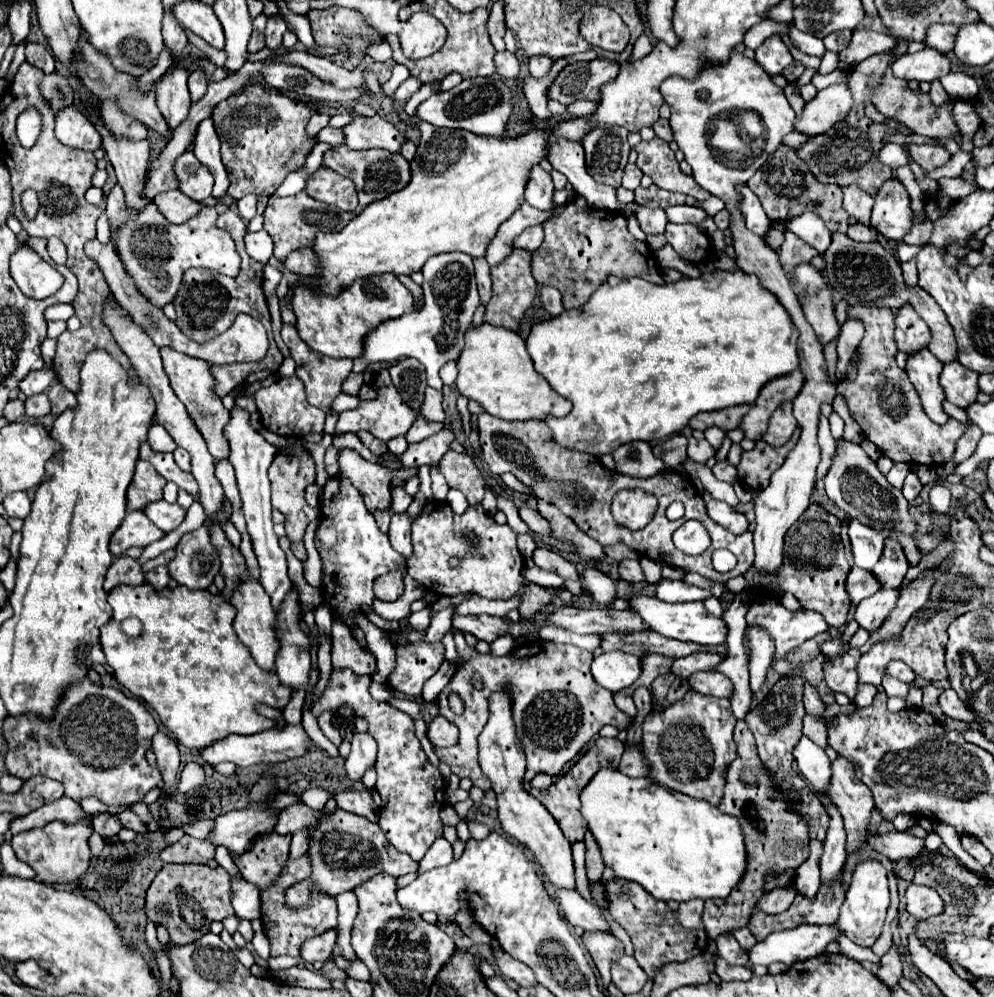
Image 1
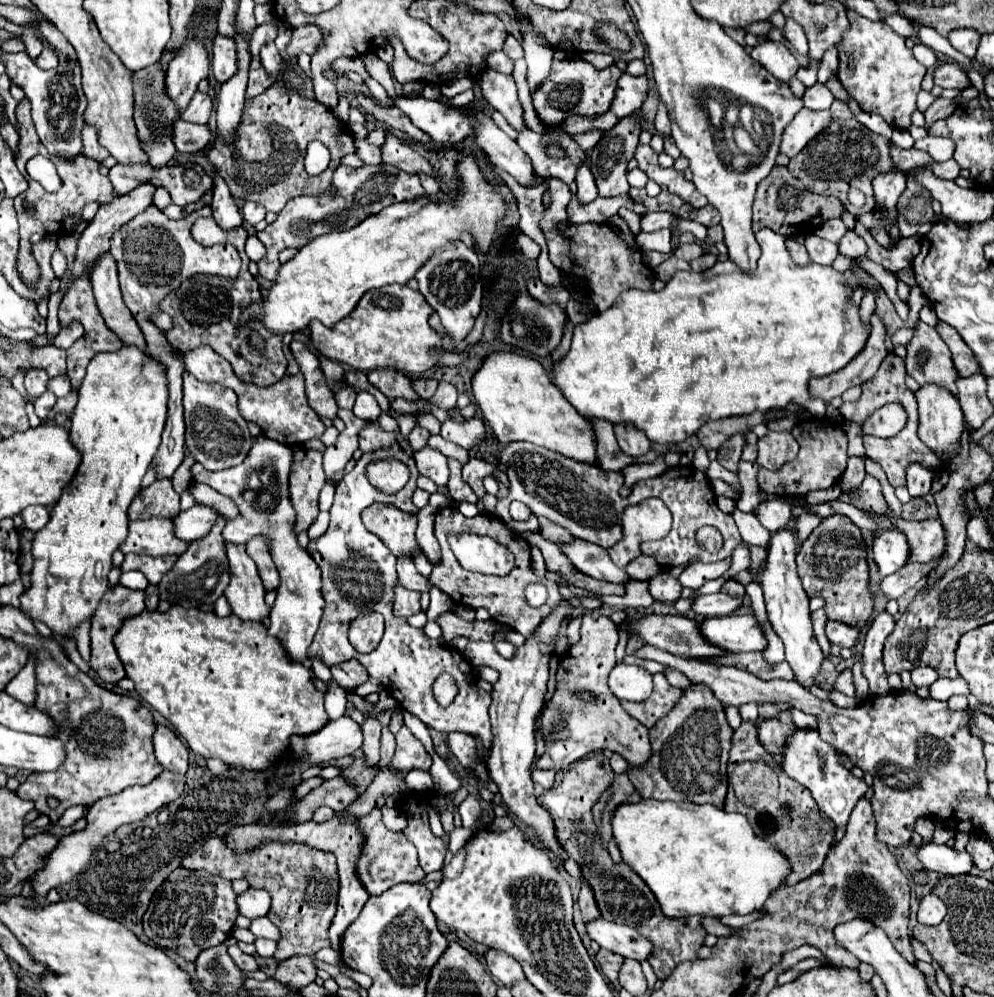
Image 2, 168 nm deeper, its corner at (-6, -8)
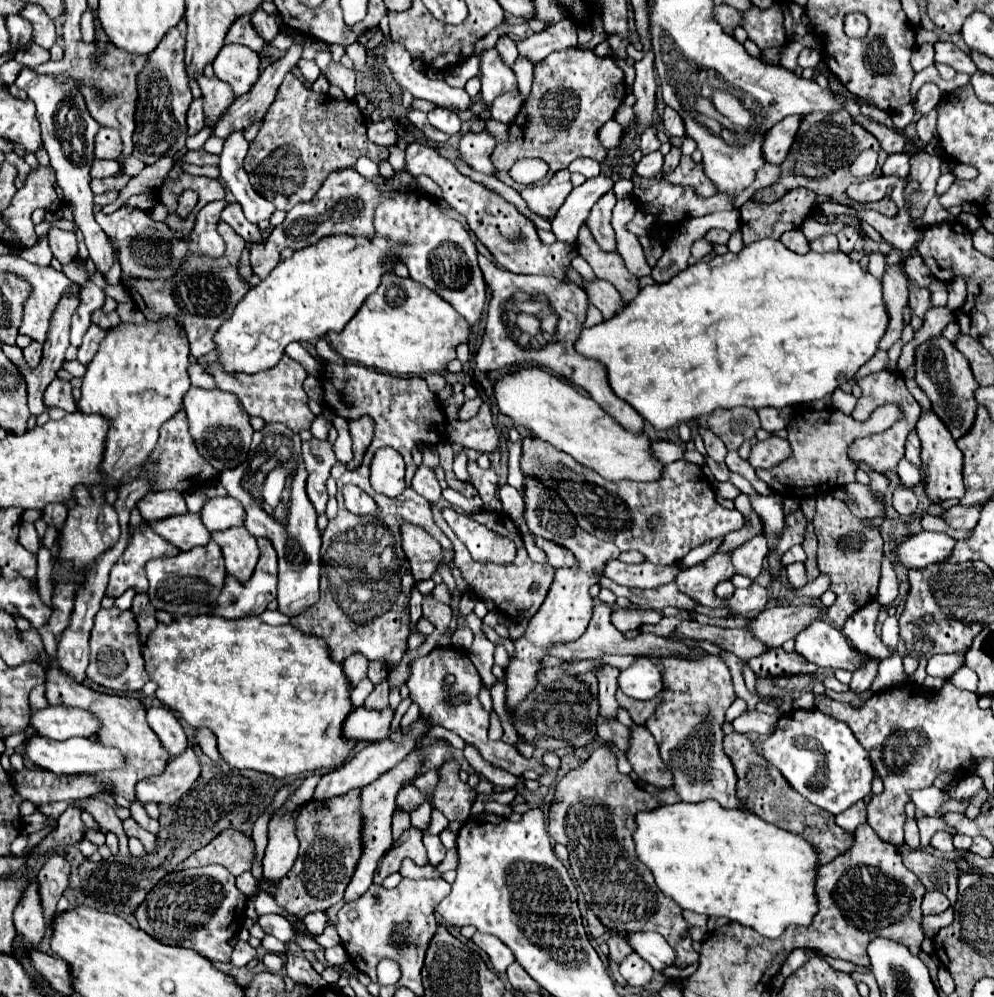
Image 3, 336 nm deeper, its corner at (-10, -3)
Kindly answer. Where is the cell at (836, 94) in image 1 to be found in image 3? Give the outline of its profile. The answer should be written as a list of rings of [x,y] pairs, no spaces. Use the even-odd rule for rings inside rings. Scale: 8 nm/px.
[[[790,116],[774,124],[768,132],[764,132],[764,144],[762,144],[762,156],[768,164],[780,164],[790,150],[790,144],[794,142],[794,132],[798,130],[798,120],[802,116]]]

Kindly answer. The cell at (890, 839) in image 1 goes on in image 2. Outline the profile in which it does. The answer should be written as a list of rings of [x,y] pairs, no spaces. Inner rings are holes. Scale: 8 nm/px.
[[[934,841],[922,843],[916,851],[916,857],[926,871],[936,871],[942,875],[968,873],[972,867],[972,857],[966,851],[958,853],[952,847],[938,845]]]

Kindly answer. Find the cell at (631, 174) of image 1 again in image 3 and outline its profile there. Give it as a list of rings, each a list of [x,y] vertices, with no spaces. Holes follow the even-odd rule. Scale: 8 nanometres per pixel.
[[[660,150],[652,152],[652,154],[646,154],[638,164],[636,164],[636,172],[642,174],[642,176],[656,176],[660,170],[662,170],[662,162],[664,162],[664,156],[660,154]]]

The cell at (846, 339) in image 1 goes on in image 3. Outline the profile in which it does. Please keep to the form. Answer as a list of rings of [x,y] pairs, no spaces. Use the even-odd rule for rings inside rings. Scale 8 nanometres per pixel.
[[[874,250],[870,254],[870,264],[868,264],[870,272],[874,272],[874,276],[882,276],[886,270],[886,254],[880,250]]]

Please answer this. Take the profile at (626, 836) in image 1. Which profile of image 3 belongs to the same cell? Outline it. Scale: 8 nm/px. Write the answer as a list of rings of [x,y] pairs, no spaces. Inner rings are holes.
[[[706,800],[706,802],[698,802],[698,804],[678,802],[678,804],[672,804],[672,806],[656,808],[654,812],[640,812],[636,816],[636,824],[638,824],[638,828],[634,832],[634,842],[636,842],[638,858],[652,870],[658,888],[666,896],[674,898],[674,902],[680,908],[686,908],[686,910],[692,910],[692,912],[698,912],[698,914],[706,914],[706,916],[726,916],[726,918],[730,918],[734,922],[740,922],[742,926],[750,926],[750,928],[758,930],[766,938],[778,938],[788,926],[810,926],[812,924],[812,918],[818,912],[818,898],[816,898],[818,850],[808,840],[804,840],[802,836],[786,832],[782,828],[776,828],[774,824],[768,824],[762,818],[758,818],[754,812],[748,812],[748,810],[726,810],[714,800]]]

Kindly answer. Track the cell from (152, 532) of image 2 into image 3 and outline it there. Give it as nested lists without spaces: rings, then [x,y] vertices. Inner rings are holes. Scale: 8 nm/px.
[[[182,514],[182,516],[172,516],[160,522],[150,522],[154,524],[154,530],[168,540],[170,544],[178,546],[180,550],[190,550],[194,546],[206,546],[210,542],[210,532],[202,524],[200,514]]]

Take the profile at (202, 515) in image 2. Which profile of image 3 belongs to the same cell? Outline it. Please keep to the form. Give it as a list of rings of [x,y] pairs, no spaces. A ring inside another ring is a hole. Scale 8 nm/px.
[[[224,496],[224,498],[210,498],[202,508],[202,522],[210,532],[226,530],[232,526],[242,526],[246,520],[244,506],[238,500]]]

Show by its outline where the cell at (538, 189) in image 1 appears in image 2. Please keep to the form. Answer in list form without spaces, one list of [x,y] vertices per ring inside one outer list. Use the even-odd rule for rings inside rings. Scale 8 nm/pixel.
[[[490,115],[478,121],[478,129],[474,129],[474,135],[478,145],[486,151],[496,167],[510,173],[526,189],[536,185],[536,173],[532,169],[530,157],[518,147],[516,141],[512,141],[504,131],[494,125]]]

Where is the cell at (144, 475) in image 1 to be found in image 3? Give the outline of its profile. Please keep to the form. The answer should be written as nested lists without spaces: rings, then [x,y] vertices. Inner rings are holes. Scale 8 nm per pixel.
[[[150,492],[138,502],[144,520],[164,520],[168,516],[186,514],[186,502],[180,492]]]

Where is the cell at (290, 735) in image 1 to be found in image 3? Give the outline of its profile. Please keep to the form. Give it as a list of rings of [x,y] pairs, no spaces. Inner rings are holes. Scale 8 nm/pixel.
[[[390,704],[382,710],[356,708],[344,722],[344,736],[346,740],[376,742],[390,734],[392,718],[394,718],[394,710],[390,708]]]

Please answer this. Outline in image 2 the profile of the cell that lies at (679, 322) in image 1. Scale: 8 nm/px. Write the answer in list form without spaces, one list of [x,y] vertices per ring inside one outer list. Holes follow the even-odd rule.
[[[764,227],[756,235],[758,235],[758,243],[762,247],[762,255],[758,259],[758,269],[754,273],[744,273],[732,261],[718,261],[710,271],[704,271],[704,273],[694,273],[694,271],[676,273],[662,291],[628,289],[626,293],[622,293],[622,297],[618,297],[616,305],[590,317],[588,321],[584,321],[580,325],[576,325],[570,351],[552,365],[552,373],[550,373],[552,383],[558,385],[562,395],[576,407],[576,411],[584,419],[588,419],[588,421],[606,419],[612,425],[634,425],[638,431],[644,431],[652,443],[660,443],[660,445],[682,443],[708,421],[750,415],[754,411],[764,413],[774,407],[786,407],[788,403],[800,403],[814,417],[822,419],[826,415],[826,403],[820,399],[810,399],[808,381],[812,377],[824,377],[824,375],[830,375],[830,373],[846,367],[854,359],[854,355],[858,355],[862,351],[862,347],[868,339],[870,327],[860,323],[858,307],[854,307],[850,301],[850,289],[848,289],[848,283],[844,281],[842,273],[834,271],[832,267],[822,267],[816,263],[810,263],[806,267],[796,265],[792,261],[790,253],[786,251],[786,237],[774,233],[772,229]]]

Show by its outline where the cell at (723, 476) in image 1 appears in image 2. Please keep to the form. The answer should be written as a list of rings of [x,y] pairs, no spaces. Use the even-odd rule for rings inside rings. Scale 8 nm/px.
[[[736,433],[734,437],[730,437],[730,441],[726,441],[720,449],[718,449],[718,461],[724,469],[738,473],[738,461],[740,461],[740,453],[744,447],[744,433]]]

